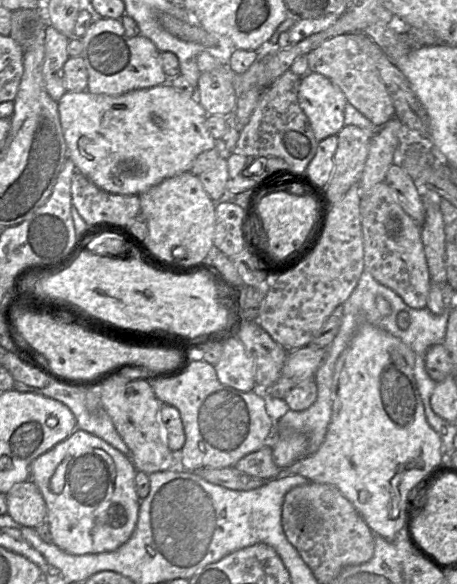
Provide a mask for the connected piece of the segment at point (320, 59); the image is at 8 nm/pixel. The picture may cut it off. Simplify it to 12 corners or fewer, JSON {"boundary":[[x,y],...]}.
{"boundary":[[364,32],[325,40],[309,70],[335,84],[375,127],[395,117],[385,54]]}

